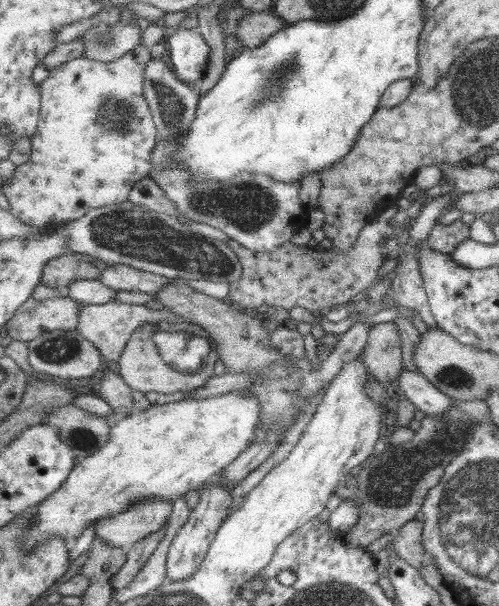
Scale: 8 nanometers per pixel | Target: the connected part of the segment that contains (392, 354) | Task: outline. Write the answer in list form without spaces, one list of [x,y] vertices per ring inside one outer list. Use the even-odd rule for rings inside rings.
[[[393,321],[372,325],[359,355],[371,378],[379,384],[389,384],[403,369],[397,329]]]

